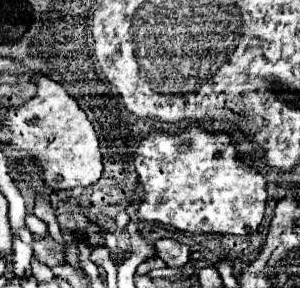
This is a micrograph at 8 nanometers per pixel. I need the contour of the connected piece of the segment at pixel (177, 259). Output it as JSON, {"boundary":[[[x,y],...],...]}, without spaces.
{"boundary":[[[172,239],[154,241],[154,247],[156,247],[158,255],[166,261],[166,265],[172,267],[172,269],[184,267],[188,263],[188,259],[190,259],[190,247],[184,245],[184,243],[172,241]]]}

